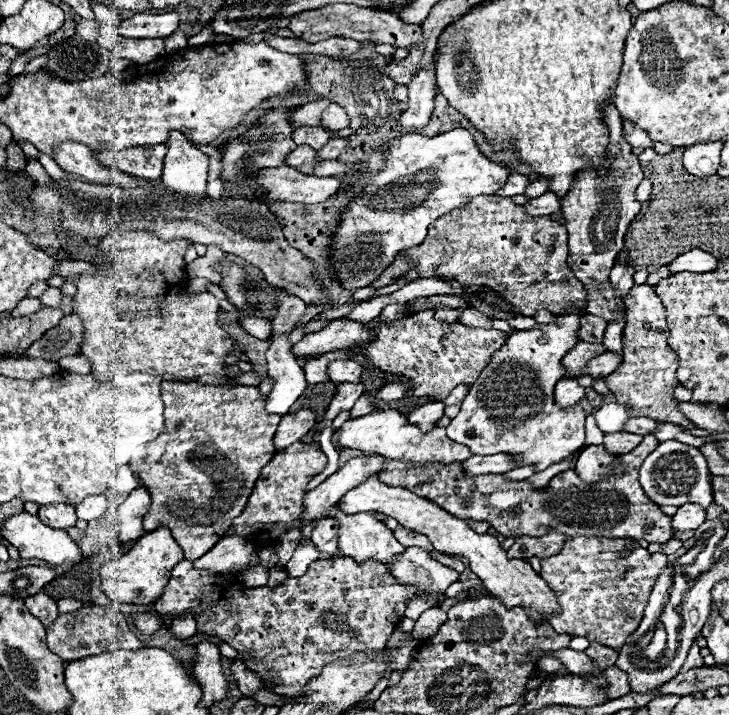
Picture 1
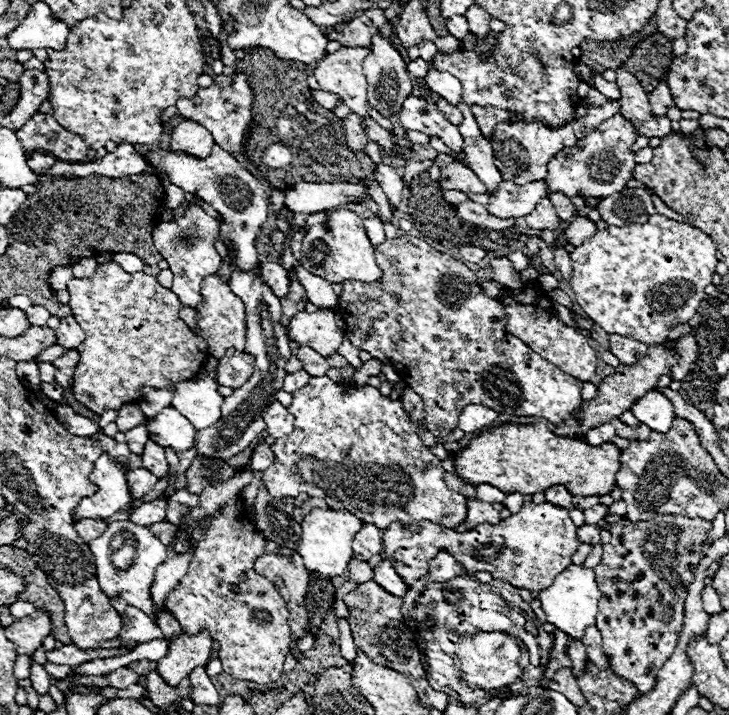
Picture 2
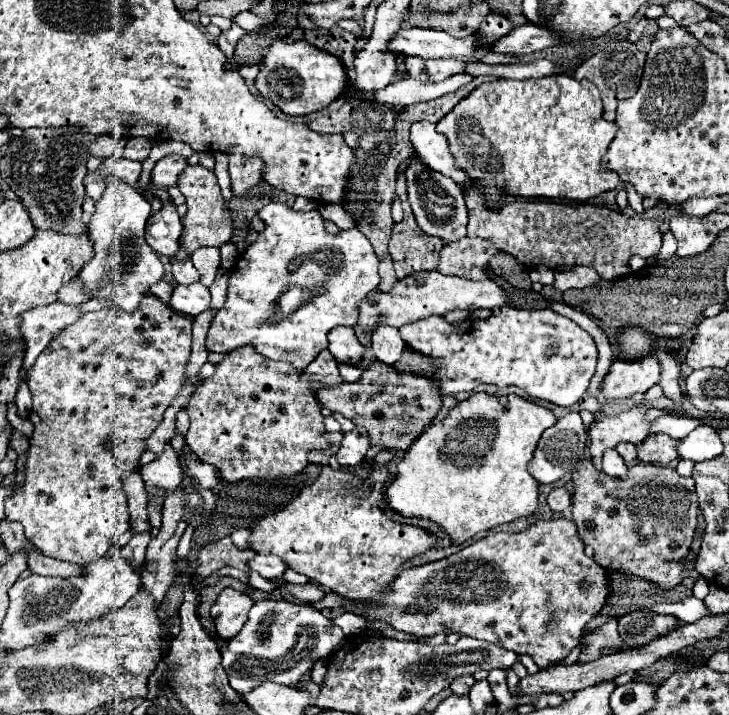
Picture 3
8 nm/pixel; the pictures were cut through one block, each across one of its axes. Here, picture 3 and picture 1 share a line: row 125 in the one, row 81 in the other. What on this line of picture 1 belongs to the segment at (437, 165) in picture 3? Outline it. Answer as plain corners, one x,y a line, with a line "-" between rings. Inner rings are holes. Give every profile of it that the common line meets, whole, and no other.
434,68
420,70
416,78
408,84
410,100
408,108
402,112
400,128
422,128
428,124
434,110

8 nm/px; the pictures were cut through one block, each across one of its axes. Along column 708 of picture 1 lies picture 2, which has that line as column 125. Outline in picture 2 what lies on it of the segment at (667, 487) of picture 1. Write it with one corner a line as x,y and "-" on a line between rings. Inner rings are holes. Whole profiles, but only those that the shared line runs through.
106,454
100,456
100,464
96,462
94,472
100,472
100,490
96,492
96,496
84,498
72,510
74,522
78,522
82,518
92,518
92,520
108,518
132,502
128,484
126,484
126,470
108,462

